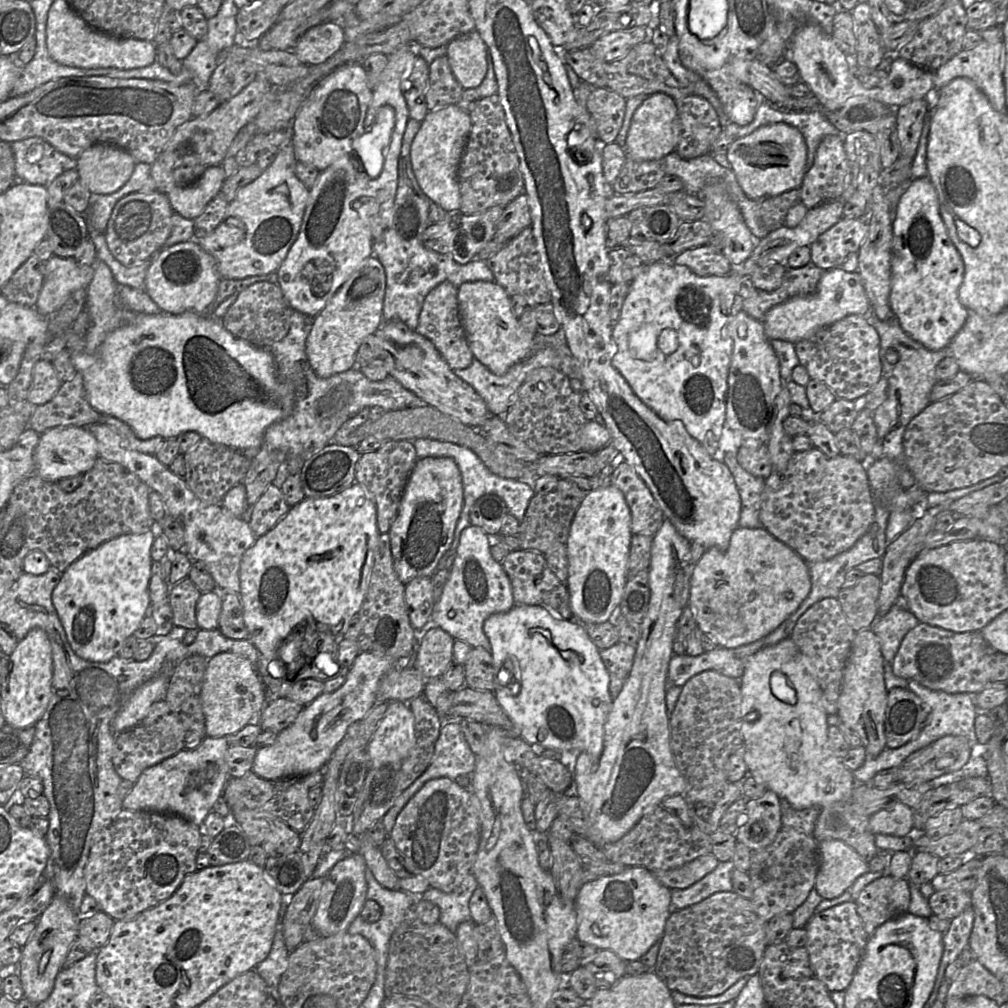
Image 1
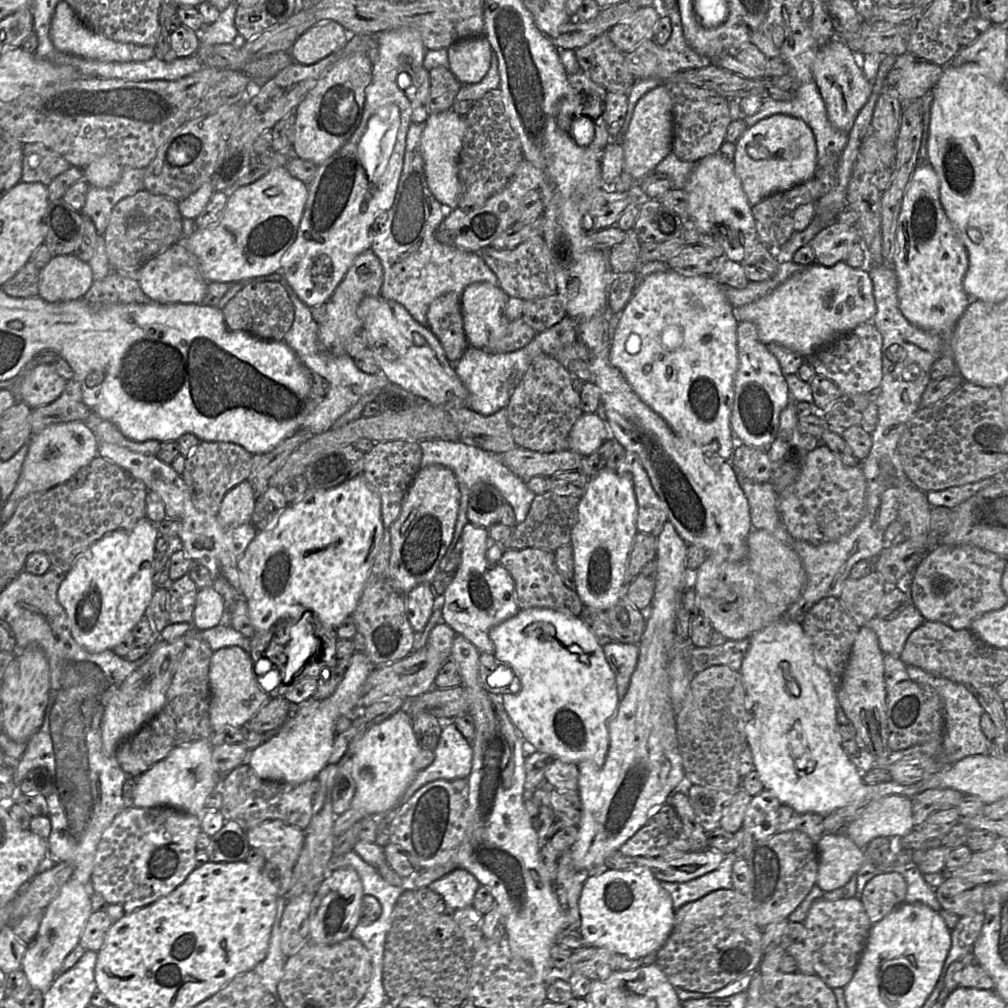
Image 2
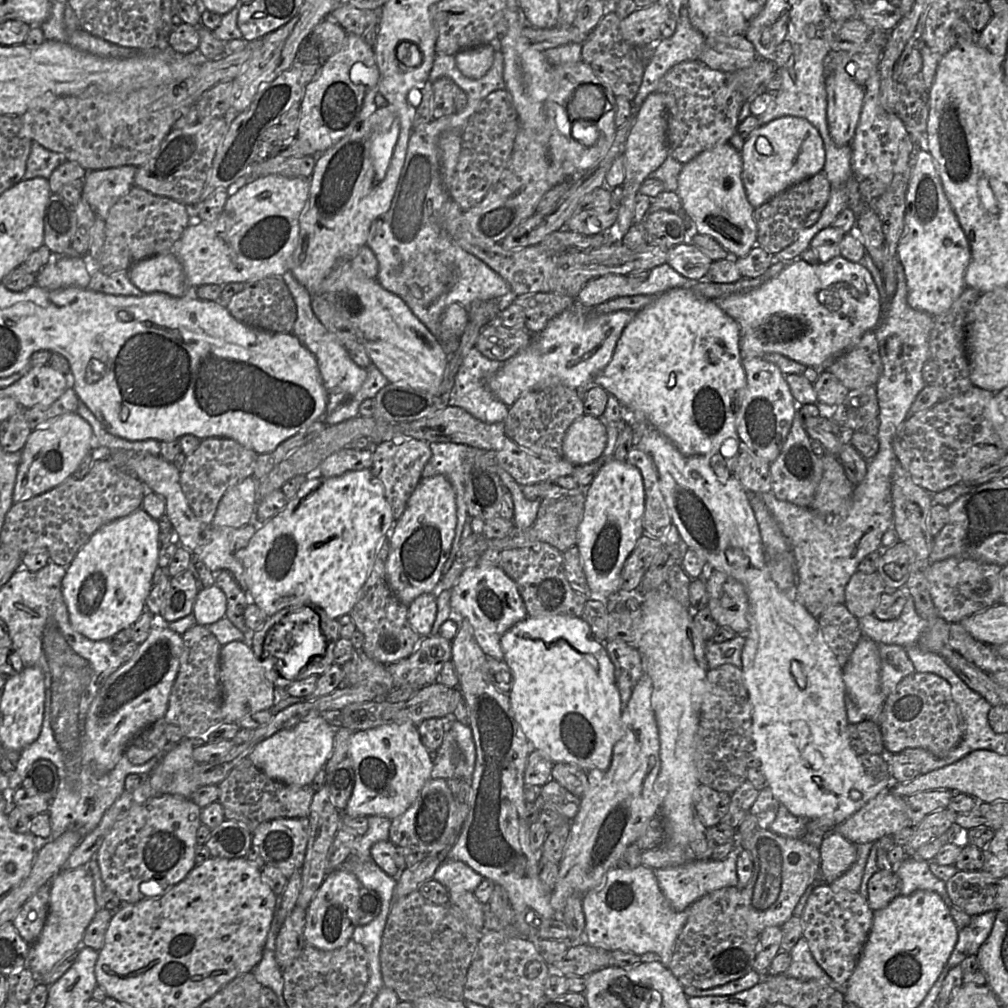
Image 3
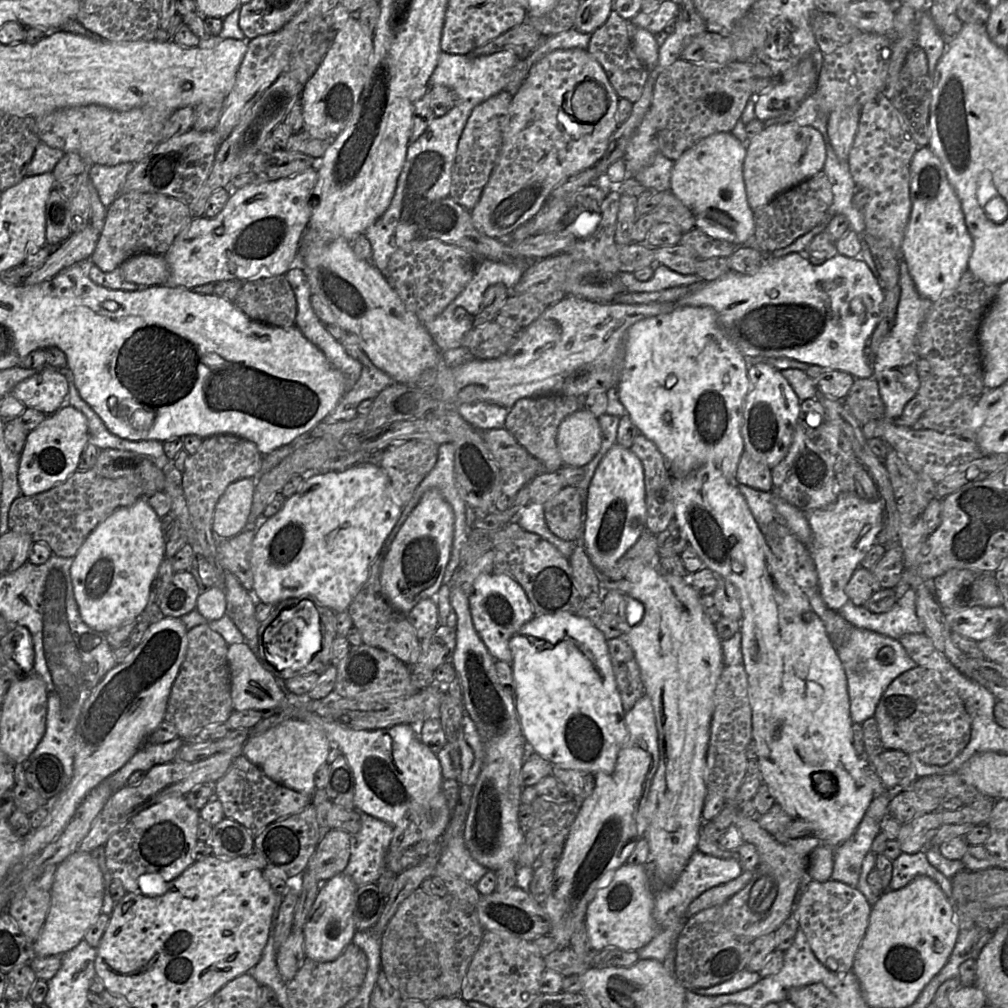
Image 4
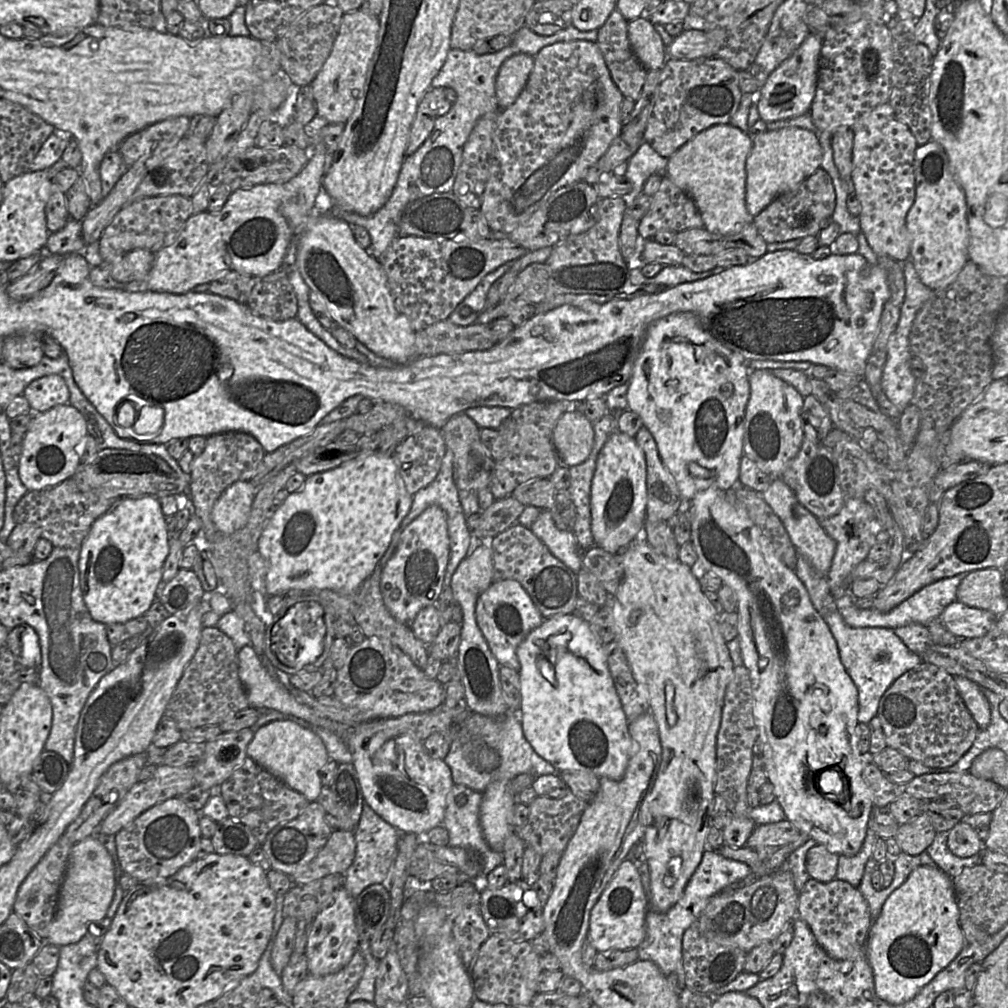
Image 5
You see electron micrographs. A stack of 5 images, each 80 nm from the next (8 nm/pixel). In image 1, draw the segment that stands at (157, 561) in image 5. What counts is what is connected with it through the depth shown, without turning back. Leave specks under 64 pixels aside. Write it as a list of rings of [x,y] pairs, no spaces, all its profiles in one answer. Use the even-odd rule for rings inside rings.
[[[151,530],[140,534],[120,535],[85,553],[62,573],[58,585],[53,590],[52,602],[67,640],[78,657],[90,662],[108,662],[118,656],[124,641],[134,634],[151,610],[149,581],[154,539]]]

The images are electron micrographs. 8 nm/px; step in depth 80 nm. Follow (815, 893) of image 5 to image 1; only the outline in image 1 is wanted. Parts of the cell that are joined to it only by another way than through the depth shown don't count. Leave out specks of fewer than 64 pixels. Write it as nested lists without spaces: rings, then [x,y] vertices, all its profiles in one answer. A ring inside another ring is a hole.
[[[850,900],[814,914],[808,921],[806,930],[805,947],[814,976],[829,992],[845,991],[853,979],[869,938],[857,913],[855,901]]]

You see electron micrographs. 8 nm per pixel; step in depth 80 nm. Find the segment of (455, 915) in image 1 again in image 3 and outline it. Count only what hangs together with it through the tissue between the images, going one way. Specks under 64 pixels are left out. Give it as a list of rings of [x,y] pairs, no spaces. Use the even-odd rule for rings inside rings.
[[[445,860],[433,876],[451,892],[474,892],[483,877],[464,862]]]

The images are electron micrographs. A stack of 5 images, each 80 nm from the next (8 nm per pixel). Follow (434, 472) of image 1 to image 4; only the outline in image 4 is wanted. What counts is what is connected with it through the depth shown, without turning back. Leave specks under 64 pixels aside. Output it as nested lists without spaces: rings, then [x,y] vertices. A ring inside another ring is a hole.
[[[437,489],[427,490],[400,528],[385,557],[381,587],[390,604],[406,615],[423,599],[434,598],[443,585],[454,539],[454,513]]]

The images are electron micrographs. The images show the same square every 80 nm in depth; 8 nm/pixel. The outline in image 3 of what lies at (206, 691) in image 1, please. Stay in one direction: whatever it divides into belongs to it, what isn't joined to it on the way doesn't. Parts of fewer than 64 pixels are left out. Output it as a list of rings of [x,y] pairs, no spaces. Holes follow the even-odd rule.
[[[232,641],[220,651],[220,682],[222,688],[222,721],[235,723],[242,717],[274,706],[275,686],[265,676],[265,670],[244,641]]]

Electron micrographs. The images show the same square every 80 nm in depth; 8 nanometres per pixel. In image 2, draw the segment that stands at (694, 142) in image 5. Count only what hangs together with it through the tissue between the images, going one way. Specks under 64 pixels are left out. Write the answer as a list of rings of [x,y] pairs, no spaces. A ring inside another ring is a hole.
[[[720,152],[699,160],[684,190],[688,194],[690,219],[701,233],[709,234],[721,244],[726,258],[741,263],[748,249],[758,242],[758,238],[752,205],[735,172],[733,161]]]

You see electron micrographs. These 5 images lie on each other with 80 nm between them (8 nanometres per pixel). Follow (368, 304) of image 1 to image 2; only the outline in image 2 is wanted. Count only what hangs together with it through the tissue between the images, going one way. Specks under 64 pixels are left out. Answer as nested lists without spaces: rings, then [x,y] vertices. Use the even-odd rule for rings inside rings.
[[[370,249],[360,254],[336,287],[332,297],[325,303],[325,322],[319,325],[318,331],[319,341],[324,347],[344,348],[345,341],[355,332],[362,330],[362,321],[357,314],[359,304],[367,296],[380,296],[383,281],[384,273],[379,258]]]

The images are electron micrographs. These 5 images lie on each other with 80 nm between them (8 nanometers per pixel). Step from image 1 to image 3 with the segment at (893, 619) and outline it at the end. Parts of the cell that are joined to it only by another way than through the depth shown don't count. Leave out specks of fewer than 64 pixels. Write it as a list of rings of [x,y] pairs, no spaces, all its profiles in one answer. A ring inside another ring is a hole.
[[[909,595],[898,618],[884,621],[870,614],[858,619],[858,624],[862,635],[877,644],[898,645],[904,648],[916,644],[927,628],[926,621],[918,615],[914,601]]]

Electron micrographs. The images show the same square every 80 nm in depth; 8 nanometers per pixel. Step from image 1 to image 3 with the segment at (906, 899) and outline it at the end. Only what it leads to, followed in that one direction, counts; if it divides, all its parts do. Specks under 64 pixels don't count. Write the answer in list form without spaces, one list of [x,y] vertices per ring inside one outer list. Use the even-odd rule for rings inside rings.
[[[878,871],[868,881],[867,901],[873,912],[885,908],[899,895],[900,880],[894,871]]]

